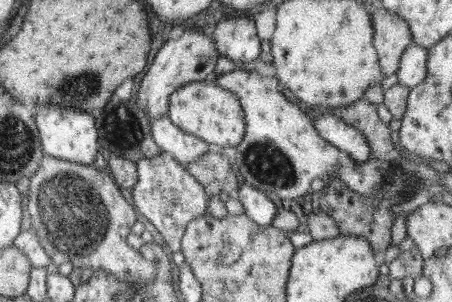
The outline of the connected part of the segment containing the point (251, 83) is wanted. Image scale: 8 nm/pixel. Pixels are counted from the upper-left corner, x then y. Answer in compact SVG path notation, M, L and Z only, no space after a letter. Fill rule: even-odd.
M234 70L224 75L212 76L212 81L217 86L220 86L221 88L224 88L225 90L228 90L229 92L232 92L234 95L236 95L236 97L238 97L240 105L242 106L245 115L245 133L244 137L242 137L242 141L240 141L240 143L235 146L236 156L233 163L234 167L236 168L237 174L243 177L244 183L246 185L249 185L252 189L255 189L256 191L260 190L261 192L264 192L267 196L275 195L278 198L288 198L288 200L292 200L292 198L296 198L296 196L304 196L306 192L312 192L312 182L314 182L314 180L322 180L327 185L330 184L330 181L332 181L333 179L339 179L340 183L343 183L346 187L349 188L349 190L352 190L354 193L360 195L370 195L374 190L380 189L383 186L382 180L384 180L384 178L388 180L388 174L390 174L390 171L388 170L392 165L389 161L381 161L370 158L368 159L368 161L362 161L362 163L358 163L358 161L352 160L350 154L341 151L340 149L338 149L338 147L330 144L329 142L326 142L326 140L324 140L324 138L322 138L322 136L318 134L318 130L314 129L313 121L308 117L308 114L300 110L298 105L292 104L292 102L289 102L289 100L284 97L281 92L282 86L280 85L279 81L275 76L261 76L255 71L246 72L246 70Z

